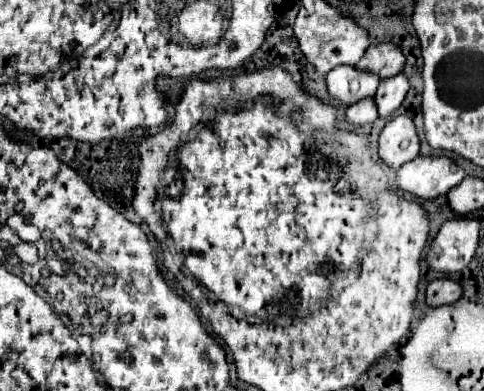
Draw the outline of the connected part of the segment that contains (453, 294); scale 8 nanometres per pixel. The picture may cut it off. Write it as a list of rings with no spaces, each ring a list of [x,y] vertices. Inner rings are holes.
[[[437,278],[431,280],[427,286],[427,304],[429,306],[443,306],[443,304],[451,304],[455,300],[459,300],[463,294],[461,284],[449,278]]]

